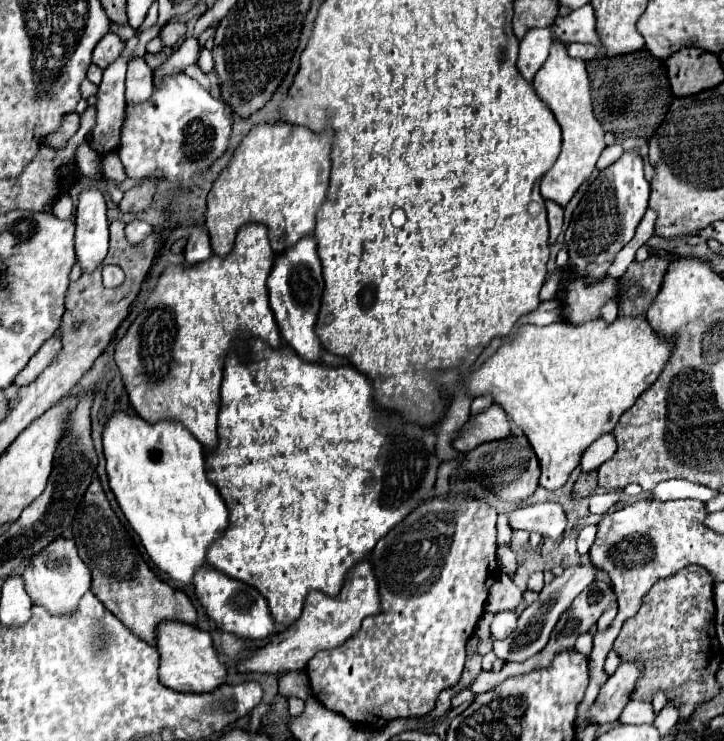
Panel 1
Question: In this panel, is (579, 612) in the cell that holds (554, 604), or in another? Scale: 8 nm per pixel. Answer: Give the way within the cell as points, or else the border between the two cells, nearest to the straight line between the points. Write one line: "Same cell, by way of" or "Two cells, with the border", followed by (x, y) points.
Two cells, with the border (535, 655), (542, 652), (543, 648), (547, 646), (559, 618), (571, 607), (573, 600), (589, 584), (594, 583), (596, 579)

